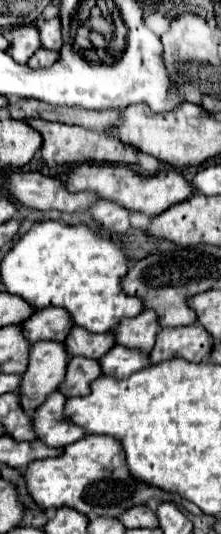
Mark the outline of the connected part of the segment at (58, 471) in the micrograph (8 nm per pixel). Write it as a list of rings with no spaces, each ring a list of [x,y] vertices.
[[[89,434],[73,444],[67,444],[63,448],[61,456],[31,462],[27,466],[27,470],[23,472],[23,478],[25,478],[25,486],[27,486],[29,496],[43,510],[69,506],[69,508],[75,508],[89,518],[95,518],[95,516],[117,518],[119,514],[123,514],[125,510],[129,510],[133,506],[147,504],[151,498],[159,498],[159,500],[179,502],[187,512],[191,512],[195,516],[203,514],[195,504],[191,504],[175,494],[167,494],[159,488],[147,486],[147,484],[135,480],[133,476],[129,476],[129,470],[125,466],[123,448],[111,436]]]

